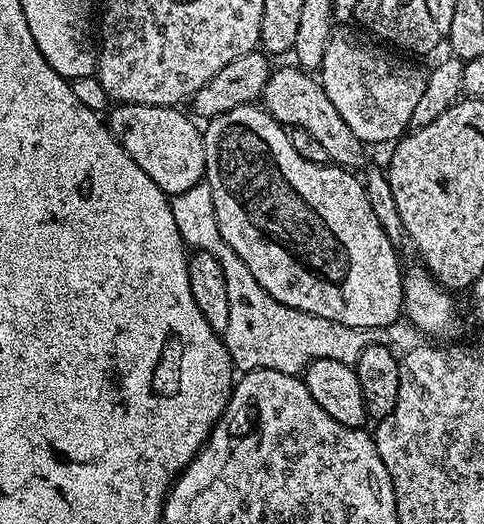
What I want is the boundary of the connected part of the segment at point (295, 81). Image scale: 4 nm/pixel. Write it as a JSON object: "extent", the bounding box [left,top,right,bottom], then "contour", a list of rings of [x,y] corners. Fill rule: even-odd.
{"extent":[262,67,365,171],"contour":[[[299,67],[292,69],[273,68],[268,76],[268,82],[262,96],[263,108],[267,109],[271,117],[285,127],[295,127],[310,131],[322,147],[326,147],[328,160],[331,164],[341,166],[349,171],[356,171],[365,164],[365,142],[360,141],[350,127],[346,127],[346,119],[338,115],[334,103],[330,103],[330,95],[326,95],[324,86],[311,72]],[[360,165],[360,166],[359,166]]]}

